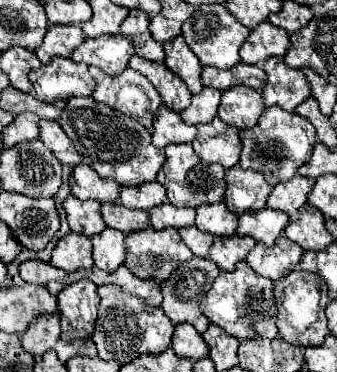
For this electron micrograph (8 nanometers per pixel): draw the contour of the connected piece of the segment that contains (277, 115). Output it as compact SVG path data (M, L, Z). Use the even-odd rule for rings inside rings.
M272 106L262 112L256 126L240 130L240 140L240 166L246 170L260 172L270 186L276 186L280 182L290 180L298 172L298 168L310 160L310 154L316 146L316 130L306 118Z

